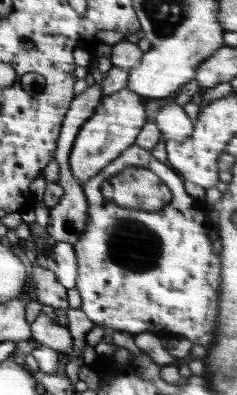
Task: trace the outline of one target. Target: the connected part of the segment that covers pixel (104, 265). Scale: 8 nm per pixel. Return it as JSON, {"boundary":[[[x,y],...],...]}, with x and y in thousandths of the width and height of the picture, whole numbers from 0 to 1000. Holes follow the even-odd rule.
{"boundary":[[[570,362],[540,377],[515,382],[511,392],[481,403],[451,423],[439,423],[397,448],[371,453],[346,473],[363,491],[363,504],[376,506],[376,565],[363,570],[367,580],[359,595],[329,605],[329,615],[312,623],[312,643],[321,643],[321,663],[329,663],[329,701],[321,701],[316,729],[333,737],[342,752],[342,782],[371,800],[380,813],[392,813],[401,823],[443,823],[460,841],[536,838],[549,846],[574,851],[591,843],[633,841],[667,843],[667,838],[713,841],[730,846],[755,846],[785,853],[819,873],[852,873],[852,878],[878,881],[886,873],[903,873],[911,863],[911,833],[920,833],[920,785],[928,752],[928,706],[932,706],[932,656],[928,638],[920,638],[924,620],[911,615],[911,590],[899,575],[861,549],[861,511],[835,506],[835,494],[802,494],[802,473],[785,473],[785,453],[768,451],[759,433],[734,430],[734,423],[717,420],[717,413],[675,413],[641,392],[637,385],[599,377]],[[578,420],[599,425],[629,425],[662,446],[692,451],[692,461],[717,473],[717,489],[726,504],[713,519],[692,522],[667,534],[608,534],[599,527],[574,524],[515,524],[515,516],[473,514],[464,504],[447,504],[439,489],[426,484],[439,463],[477,451],[481,443],[506,438],[506,433],[532,430],[540,423]]]}

